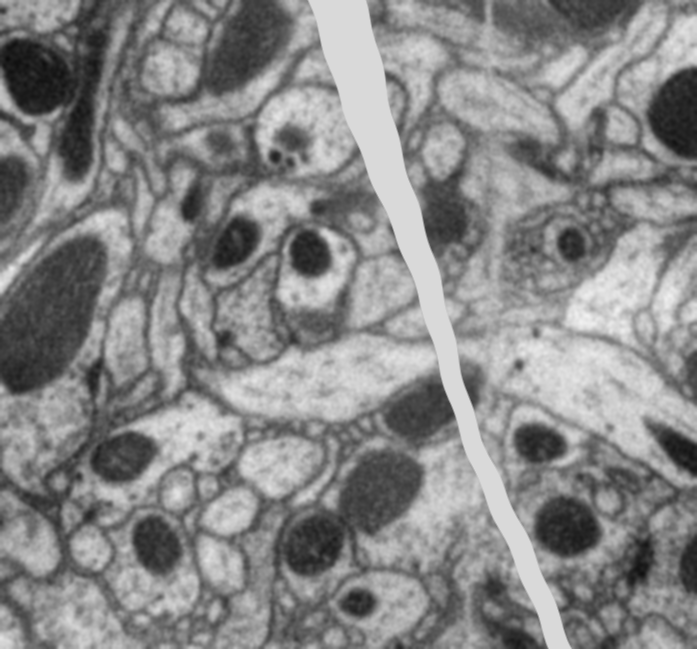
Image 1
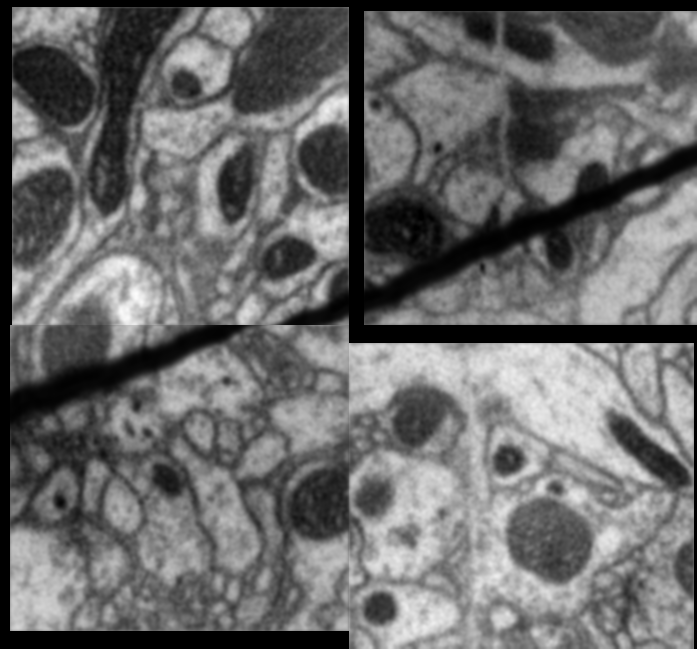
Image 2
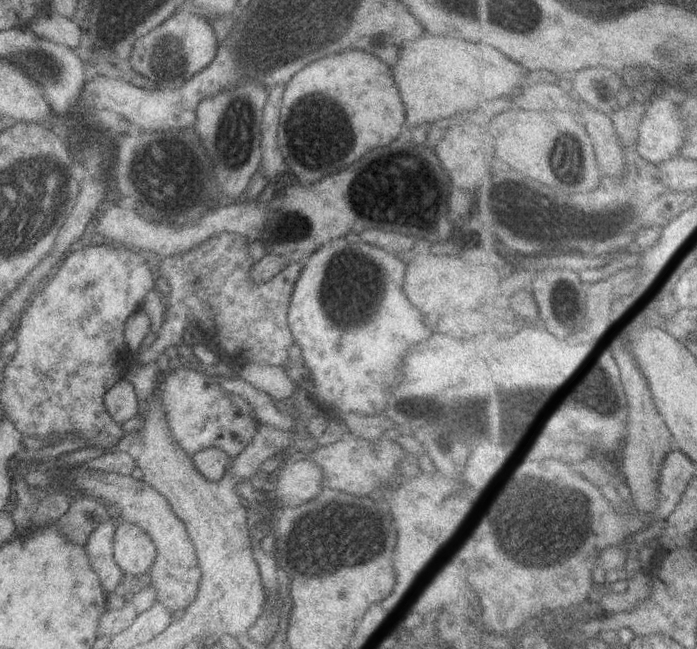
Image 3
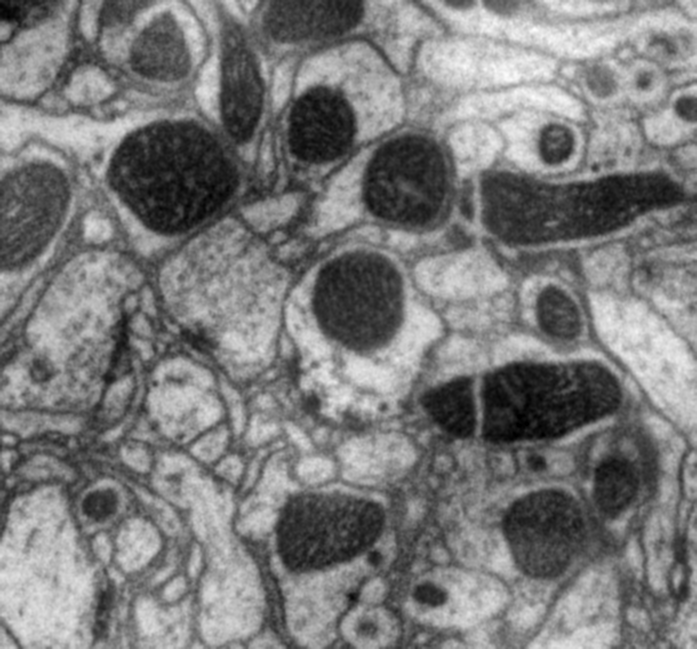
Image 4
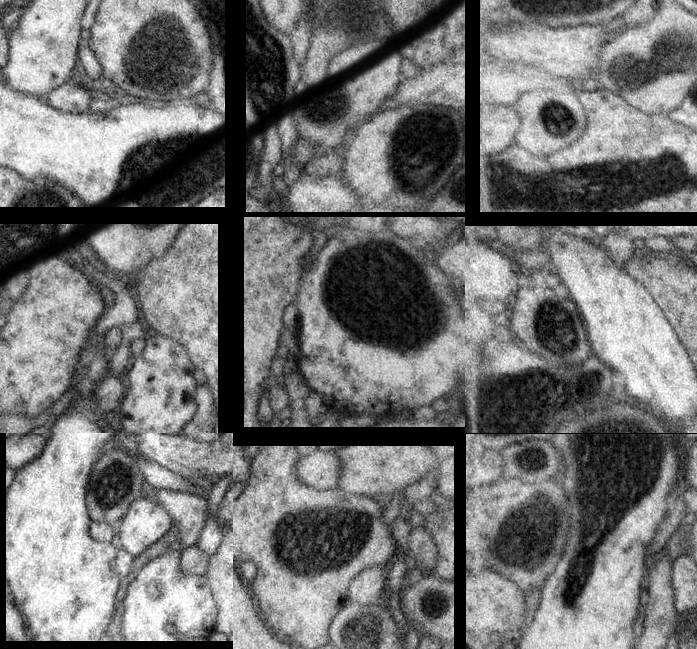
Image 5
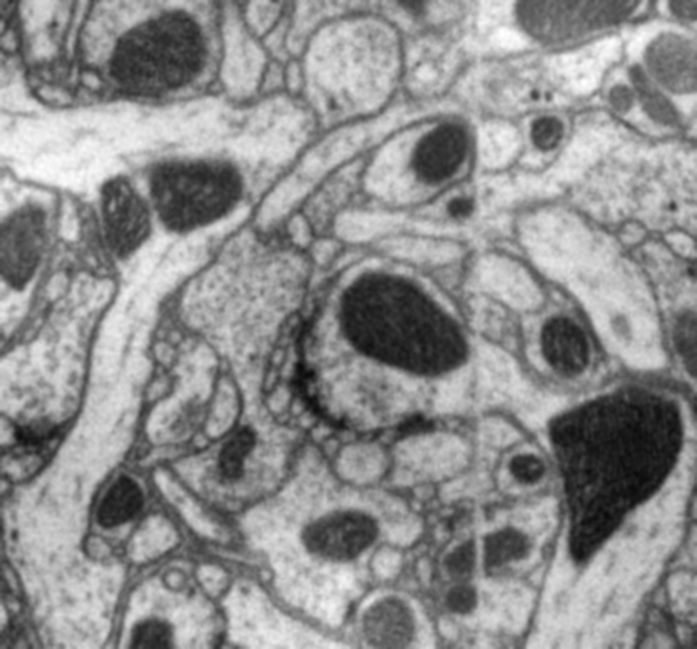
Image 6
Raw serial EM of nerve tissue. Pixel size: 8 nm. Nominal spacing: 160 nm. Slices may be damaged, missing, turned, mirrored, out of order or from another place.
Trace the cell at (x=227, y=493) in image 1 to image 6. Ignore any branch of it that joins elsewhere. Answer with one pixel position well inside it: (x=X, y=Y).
(x=364, y=464)

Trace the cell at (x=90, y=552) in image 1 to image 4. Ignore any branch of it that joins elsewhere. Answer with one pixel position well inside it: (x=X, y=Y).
(x=137, y=542)

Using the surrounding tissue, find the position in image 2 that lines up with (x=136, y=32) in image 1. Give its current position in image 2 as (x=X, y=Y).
(x=170, y=45)

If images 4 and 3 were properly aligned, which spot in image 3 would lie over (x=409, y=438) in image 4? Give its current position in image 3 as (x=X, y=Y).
(x=423, y=450)

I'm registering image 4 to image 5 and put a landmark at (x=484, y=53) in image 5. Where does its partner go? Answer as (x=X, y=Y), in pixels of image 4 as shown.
(x=481, y=74)

